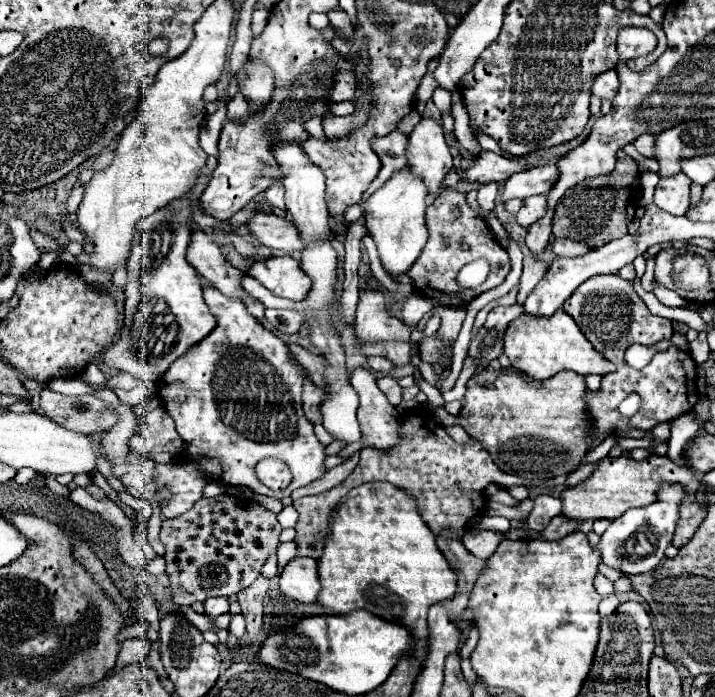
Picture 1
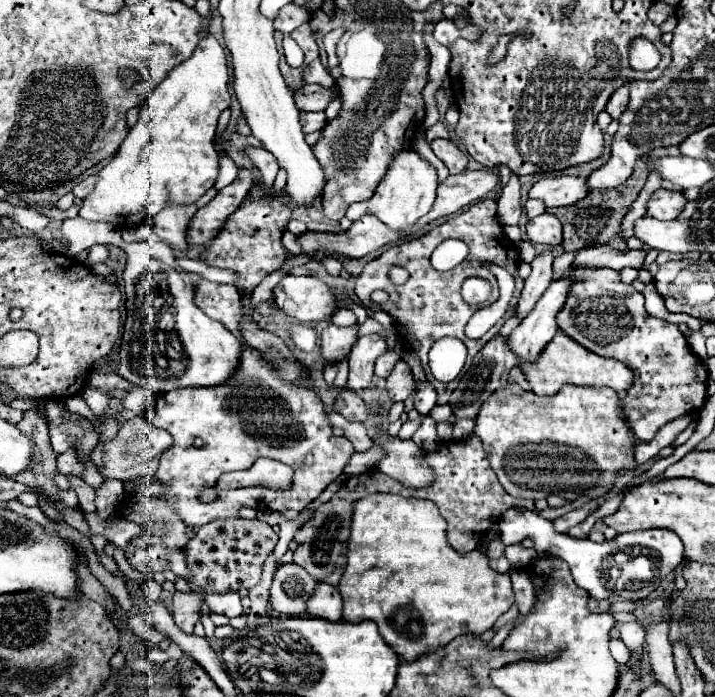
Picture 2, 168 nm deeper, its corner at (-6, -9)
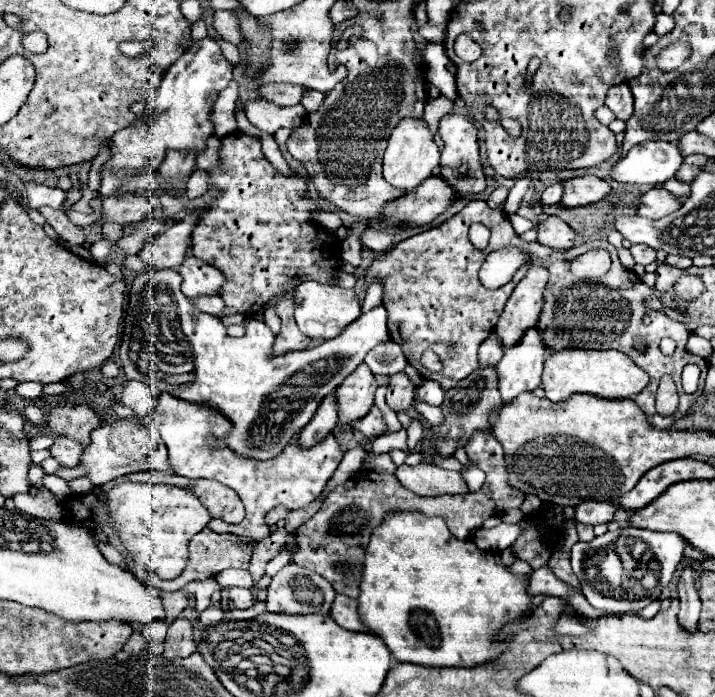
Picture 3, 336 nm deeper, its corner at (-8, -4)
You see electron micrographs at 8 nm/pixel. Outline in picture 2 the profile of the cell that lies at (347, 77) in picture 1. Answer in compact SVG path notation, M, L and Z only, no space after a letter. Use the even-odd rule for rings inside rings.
M304 85L298 93L294 93L294 101L304 111L324 111L332 99L340 99L340 91L334 87L322 85Z

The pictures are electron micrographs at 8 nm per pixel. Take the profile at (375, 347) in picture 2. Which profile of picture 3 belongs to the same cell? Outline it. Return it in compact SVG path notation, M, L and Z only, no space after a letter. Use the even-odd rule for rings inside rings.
M360 364L336 390L338 404L338 426L340 430L350 430L352 422L364 418L372 404L378 382L366 364Z

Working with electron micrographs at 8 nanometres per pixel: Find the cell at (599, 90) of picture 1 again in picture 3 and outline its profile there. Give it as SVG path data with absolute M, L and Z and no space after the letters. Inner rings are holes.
M628 84L612 86L606 94L605 105L616 114L618 120L630 120L634 112L634 98Z

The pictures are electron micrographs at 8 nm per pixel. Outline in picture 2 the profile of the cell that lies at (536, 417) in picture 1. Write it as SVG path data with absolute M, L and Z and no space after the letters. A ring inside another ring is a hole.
M564 385L556 395L552 397L542 397L540 403L534 403L530 397L522 395L522 393L510 393L506 389L498 389L494 391L488 401L482 405L478 417L476 417L476 427L474 427L474 433L480 437L482 445L484 445L484 451L490 459L490 465L494 469L494 473L498 475L498 481L502 483L502 487L506 489L506 493L510 493L512 497L522 497L522 499L546 499L548 495L558 495L558 497L564 497L564 499L578 499L580 495L588 495L588 497L600 497L604 493L608 493L612 489L612 483L614 483L614 477L620 469L624 467L630 467L630 469L636 469L636 461L634 461L634 455L632 455L632 447L636 445L636 439L634 435L630 435L630 429L626 427L626 423L622 421L622 411L618 409L618 393L614 393L614 389L606 389L606 387L574 387L574 385Z

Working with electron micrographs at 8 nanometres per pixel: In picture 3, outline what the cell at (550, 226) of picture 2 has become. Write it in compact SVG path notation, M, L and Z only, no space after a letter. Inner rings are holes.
M550 216L548 220L538 224L538 244L548 246L552 250L564 252L574 246L576 232L558 216Z

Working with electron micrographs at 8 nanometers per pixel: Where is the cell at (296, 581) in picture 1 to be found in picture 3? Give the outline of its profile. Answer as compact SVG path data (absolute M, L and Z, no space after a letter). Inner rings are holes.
M338 594L334 604L332 604L332 614L330 614L340 626L344 626L346 630L354 630L354 632L370 632L370 628L364 626L364 622L358 616L358 602Z

